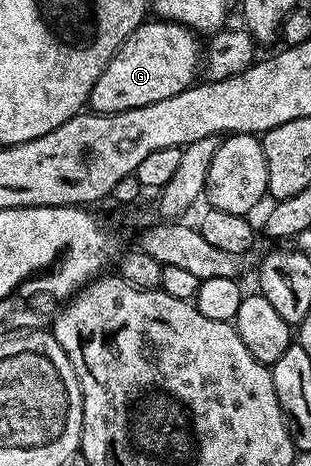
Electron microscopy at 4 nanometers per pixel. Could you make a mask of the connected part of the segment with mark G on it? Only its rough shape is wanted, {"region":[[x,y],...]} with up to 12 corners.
{"region":[[148,19],[121,43],[89,102],[124,113],[196,84],[195,30]]}

